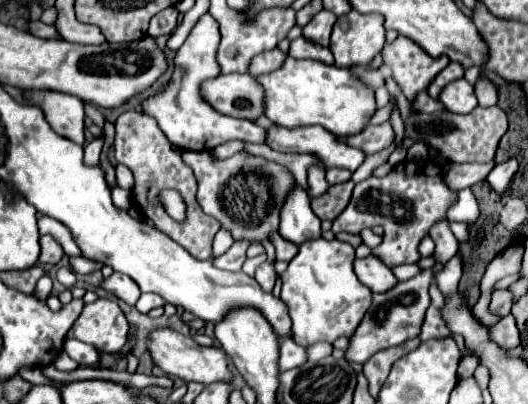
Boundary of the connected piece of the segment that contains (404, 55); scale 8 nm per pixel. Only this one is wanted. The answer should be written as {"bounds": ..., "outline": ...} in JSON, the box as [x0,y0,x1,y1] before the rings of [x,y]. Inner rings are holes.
{"bounds":[380,36,448,102],"outline":[[[398,36],[392,44],[384,46],[380,54],[410,102],[414,102],[420,92],[426,92],[430,82],[448,66],[446,56],[432,58],[406,36]]]}

